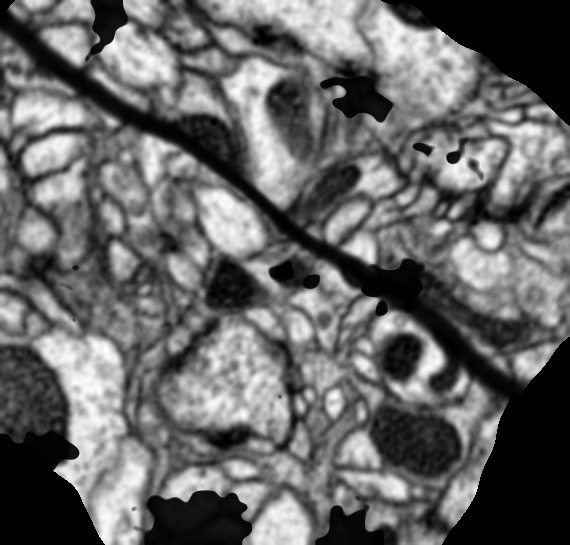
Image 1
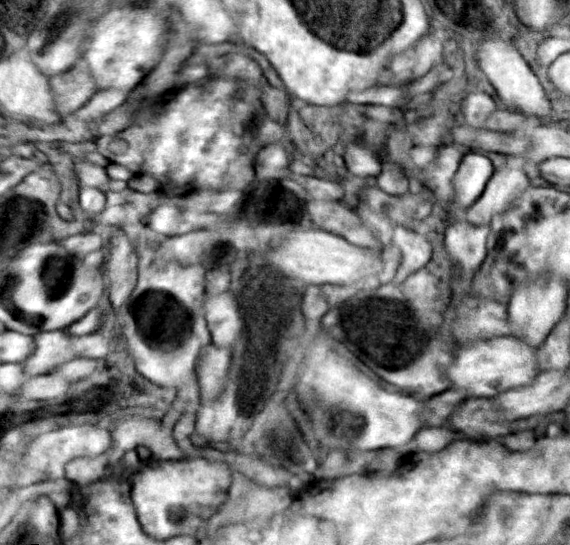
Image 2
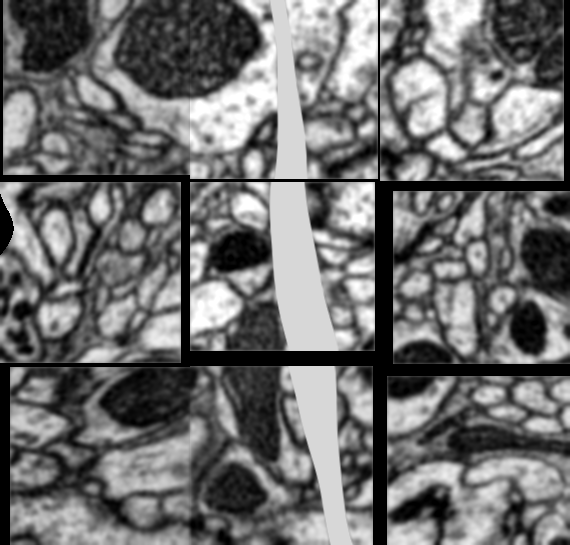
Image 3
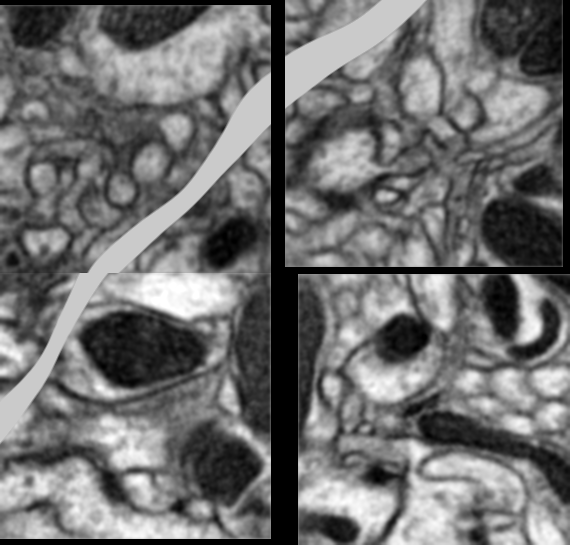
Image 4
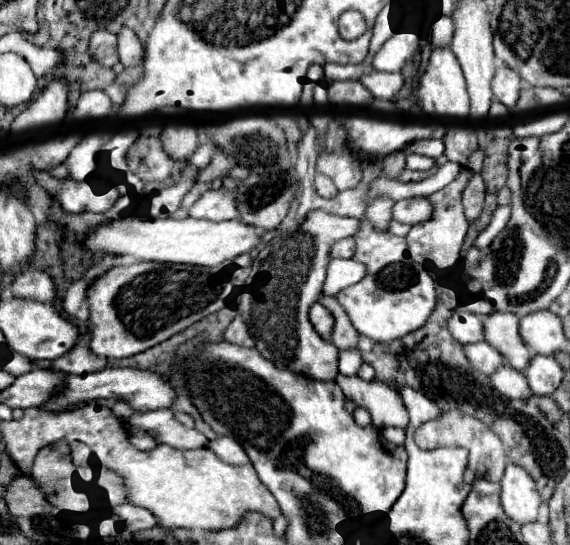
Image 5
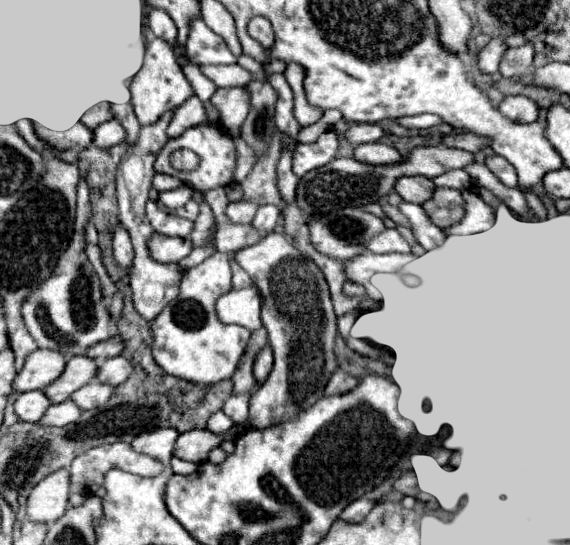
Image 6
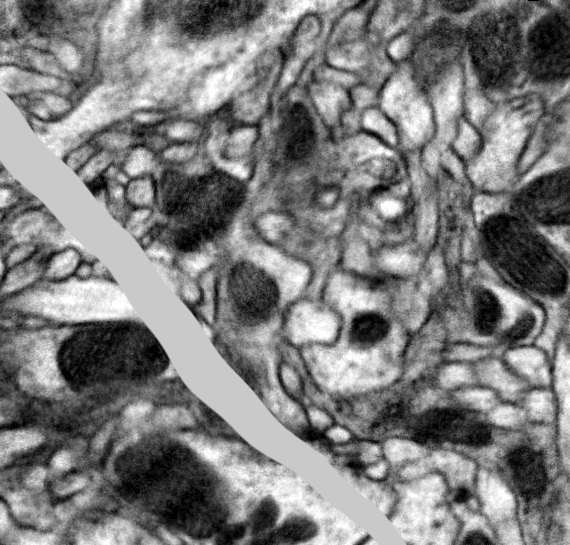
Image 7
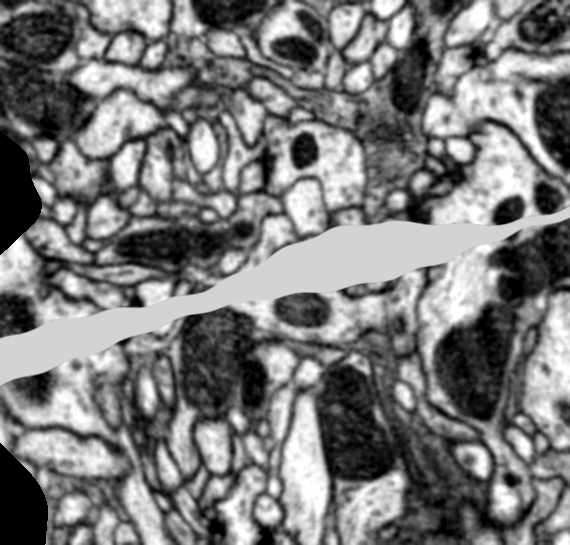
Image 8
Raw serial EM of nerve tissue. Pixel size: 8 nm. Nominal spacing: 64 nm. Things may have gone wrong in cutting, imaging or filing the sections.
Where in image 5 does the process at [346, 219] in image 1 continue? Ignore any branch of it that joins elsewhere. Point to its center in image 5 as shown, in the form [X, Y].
[322, 319]

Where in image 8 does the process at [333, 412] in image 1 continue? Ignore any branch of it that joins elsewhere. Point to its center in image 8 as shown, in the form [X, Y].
[276, 101]

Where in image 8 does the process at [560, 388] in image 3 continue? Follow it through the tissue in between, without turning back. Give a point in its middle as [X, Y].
[345, 22]

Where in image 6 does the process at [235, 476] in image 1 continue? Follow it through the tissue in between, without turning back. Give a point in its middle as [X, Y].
[107, 135]

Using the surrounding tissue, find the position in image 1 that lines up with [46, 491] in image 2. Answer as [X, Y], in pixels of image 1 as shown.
[528, 242]

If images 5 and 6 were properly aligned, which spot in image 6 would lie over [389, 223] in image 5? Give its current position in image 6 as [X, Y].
[200, 259]

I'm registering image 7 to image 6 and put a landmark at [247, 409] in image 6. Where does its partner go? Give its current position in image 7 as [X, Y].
[310, 422]

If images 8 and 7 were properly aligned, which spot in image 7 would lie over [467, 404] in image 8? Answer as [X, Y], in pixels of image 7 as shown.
[125, 466]

